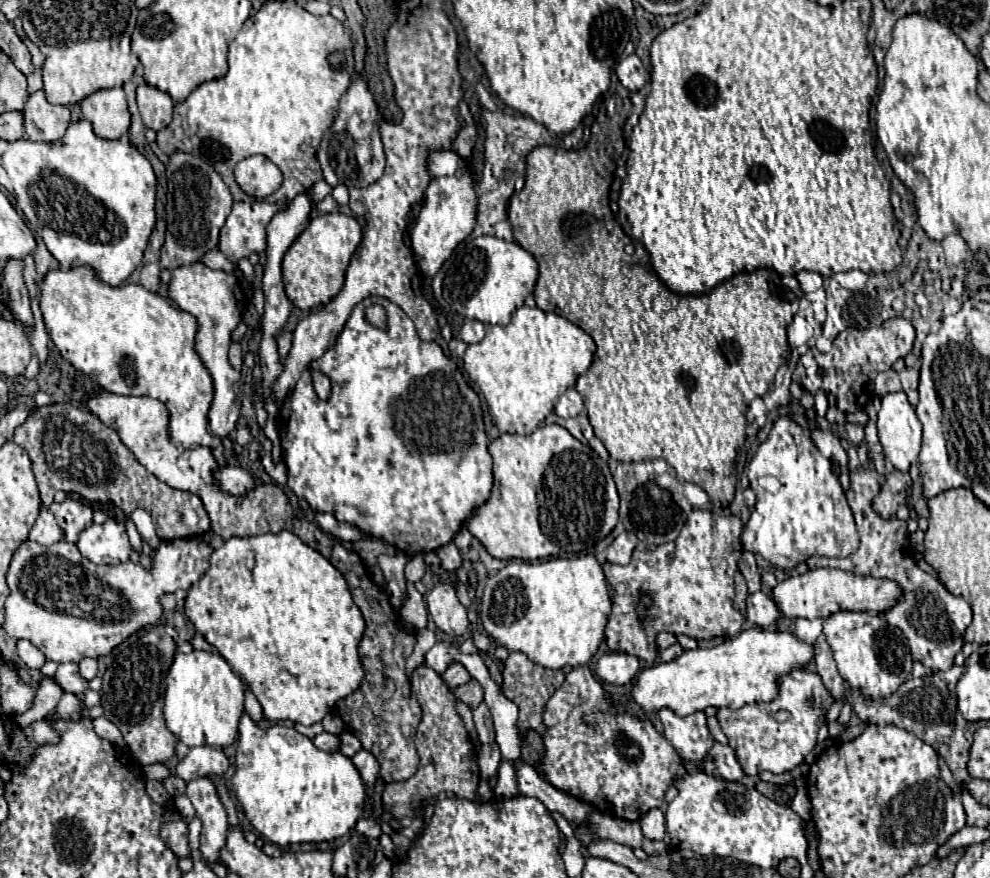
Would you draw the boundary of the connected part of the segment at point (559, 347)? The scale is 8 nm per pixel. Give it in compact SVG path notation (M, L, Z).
M523 305L509 325L485 325L483 341L467 347L463 367L479 385L499 433L529 435L555 409L557 399L575 385L579 373L589 369L593 355L595 343L581 327L557 313Z

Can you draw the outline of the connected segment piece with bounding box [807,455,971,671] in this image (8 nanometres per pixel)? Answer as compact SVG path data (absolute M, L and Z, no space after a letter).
M869 455L869 465L863 469L851 471L849 477L851 477L851 487L847 491L847 501L851 505L857 529L861 533L861 545L853 555L845 559L829 559L829 557L813 555L807 559L807 567L809 569L833 567L833 569L843 569L847 573L861 575L861 577L895 581L901 587L901 597L897 599L893 607L879 613L879 617L885 619L889 625L903 631L903 635L909 641L913 659L921 661L925 667L947 671L953 665L953 657L963 647L963 633L967 625L971 623L969 603L961 597L949 595L949 591L945 591L945 587L939 583L937 577L917 567L911 547L909 547L909 539L907 539L909 531L907 531L905 521L897 517L883 519L873 509L873 499L881 491L881 475L875 469L873 457Z

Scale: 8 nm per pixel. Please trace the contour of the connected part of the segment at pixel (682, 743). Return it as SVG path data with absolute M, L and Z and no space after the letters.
M659 711L659 717L665 725L665 737L681 755L681 759L699 761L707 755L709 747L713 745L713 737L707 729L705 713L697 711L687 717L677 717L673 711Z

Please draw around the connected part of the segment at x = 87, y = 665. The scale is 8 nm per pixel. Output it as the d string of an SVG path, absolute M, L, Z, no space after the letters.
M83 659L79 663L79 673L83 679L91 681L97 675L97 659Z

